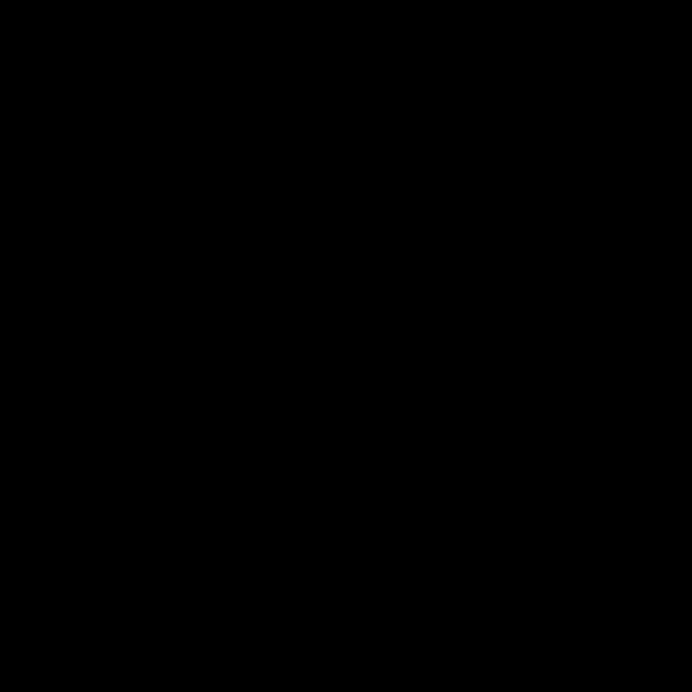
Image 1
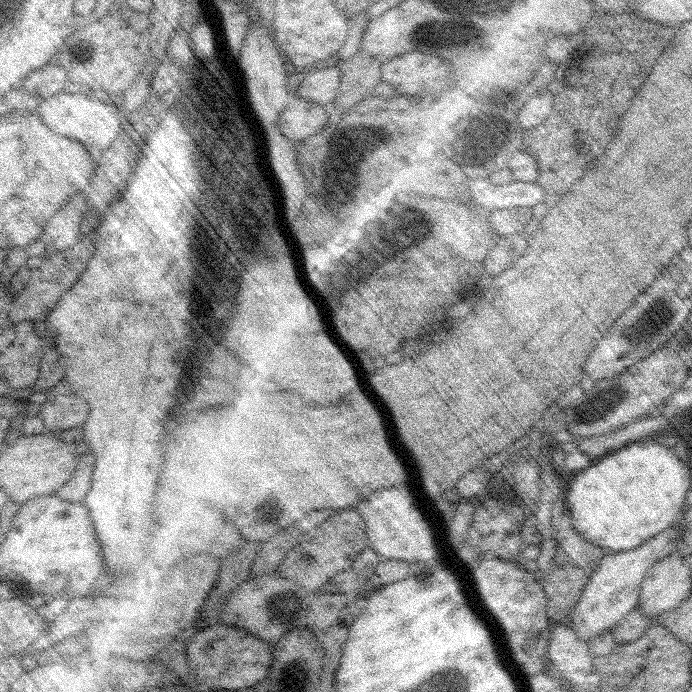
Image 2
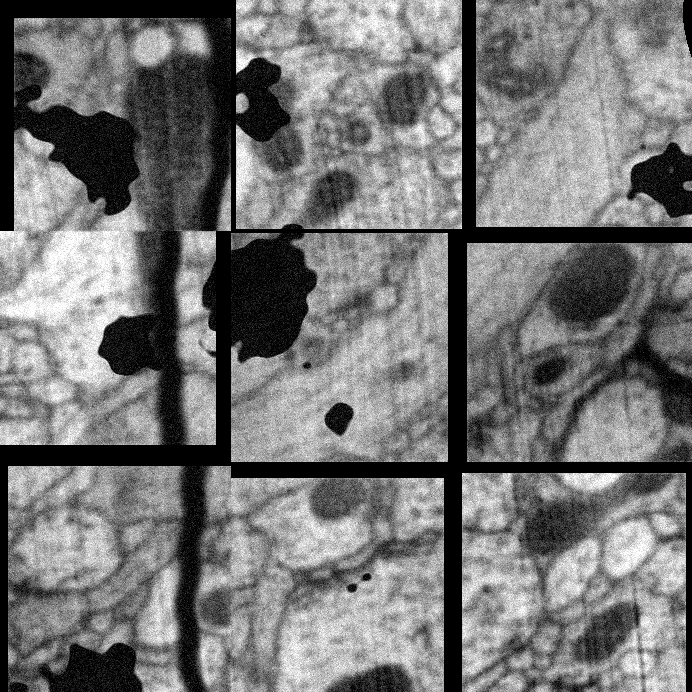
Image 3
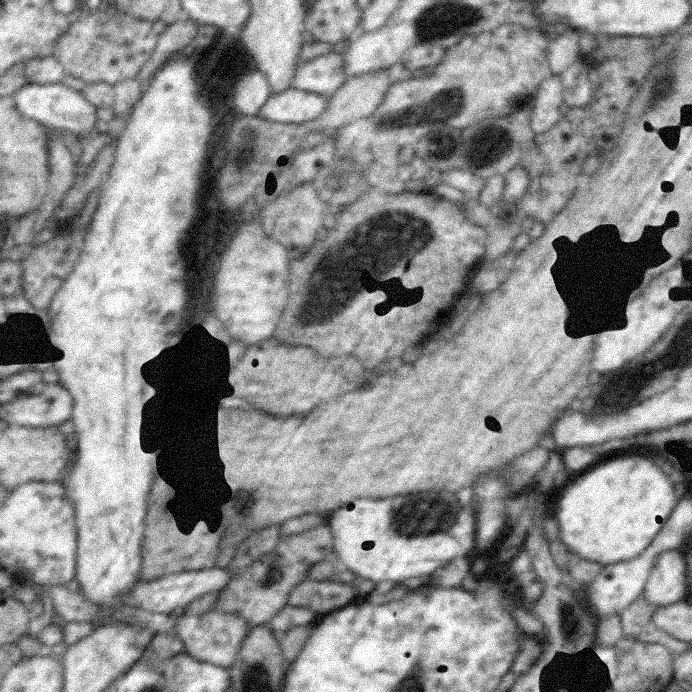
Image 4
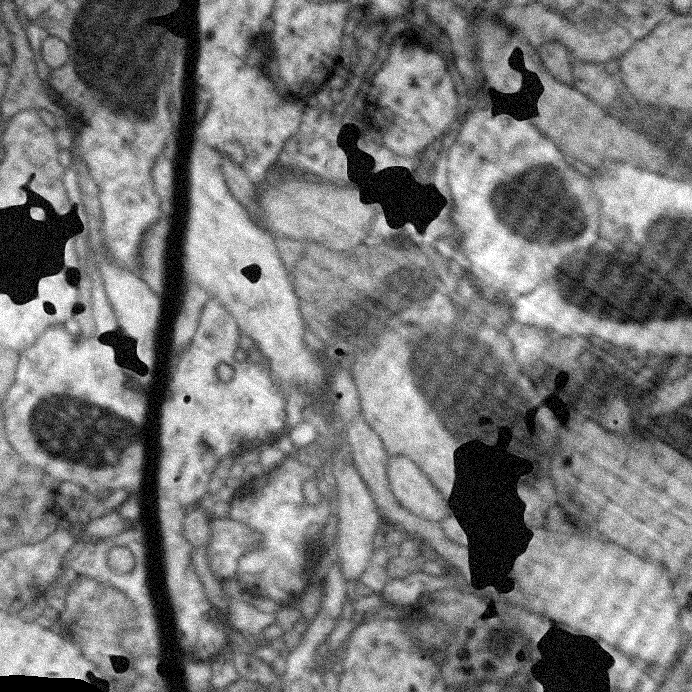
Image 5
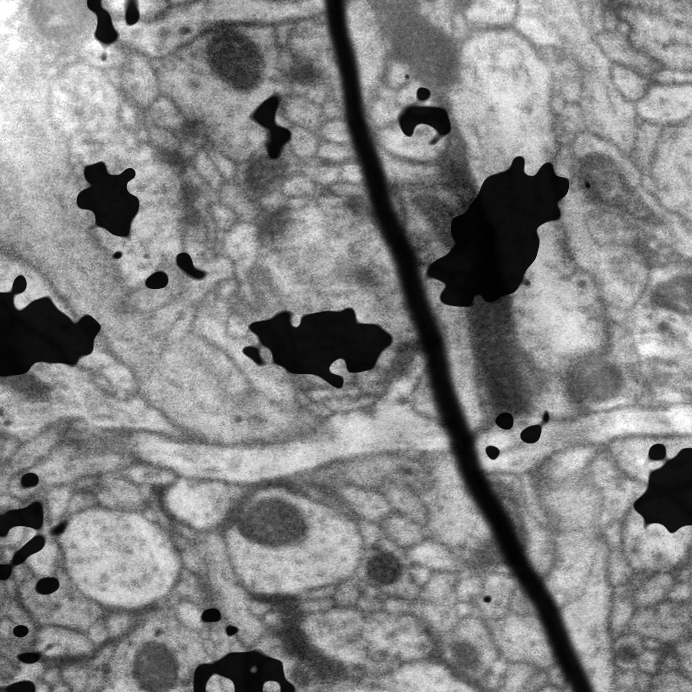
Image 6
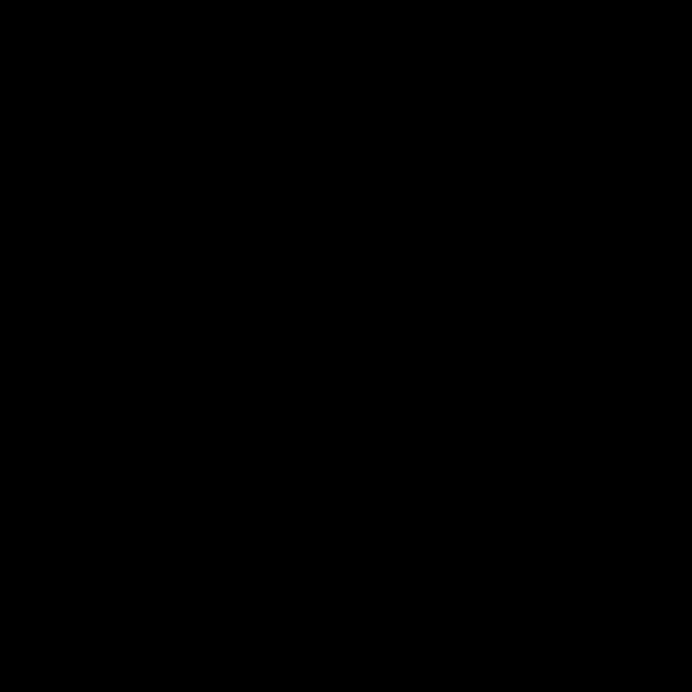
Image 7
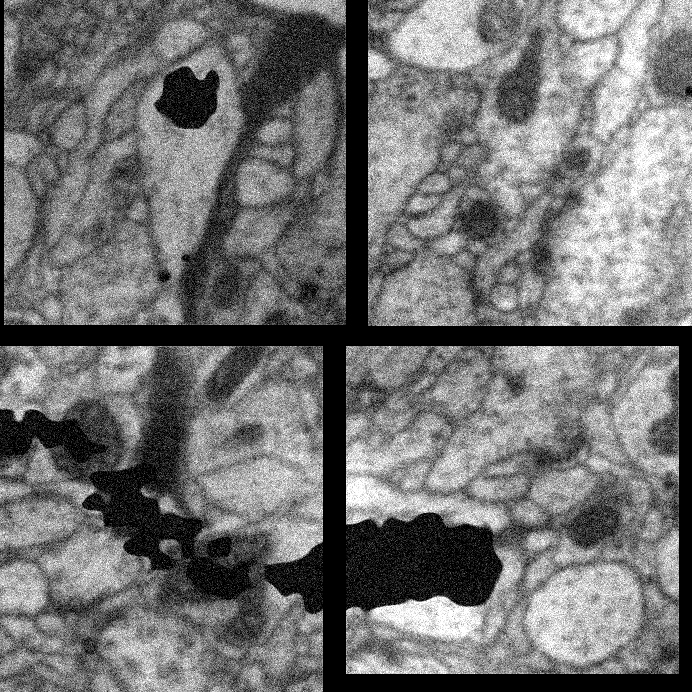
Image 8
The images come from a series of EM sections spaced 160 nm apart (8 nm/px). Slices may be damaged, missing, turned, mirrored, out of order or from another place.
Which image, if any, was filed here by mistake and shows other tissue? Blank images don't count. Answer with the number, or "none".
5

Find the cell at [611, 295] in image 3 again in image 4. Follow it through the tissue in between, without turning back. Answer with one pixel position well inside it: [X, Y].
[635, 330]

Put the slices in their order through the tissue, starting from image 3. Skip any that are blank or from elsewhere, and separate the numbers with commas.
3, 2, 4, 6, 8

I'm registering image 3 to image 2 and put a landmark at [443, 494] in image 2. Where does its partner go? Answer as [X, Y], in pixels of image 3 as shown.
[401, 454]

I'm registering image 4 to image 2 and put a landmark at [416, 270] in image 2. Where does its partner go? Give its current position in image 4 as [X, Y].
[421, 270]

